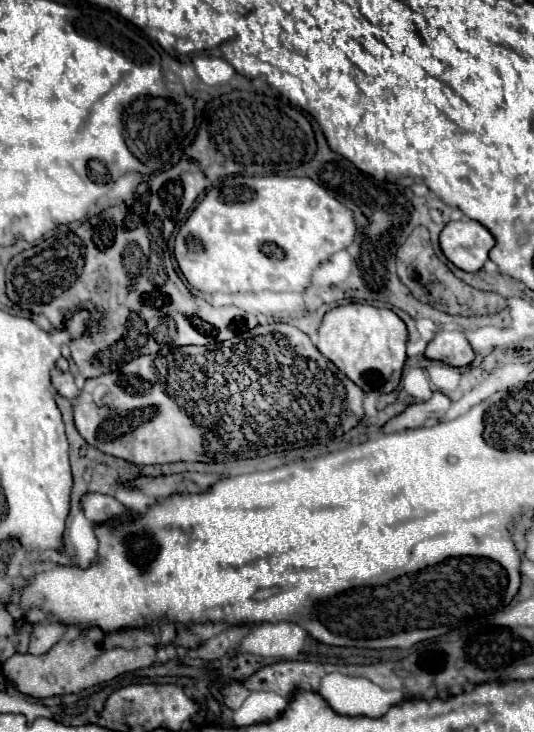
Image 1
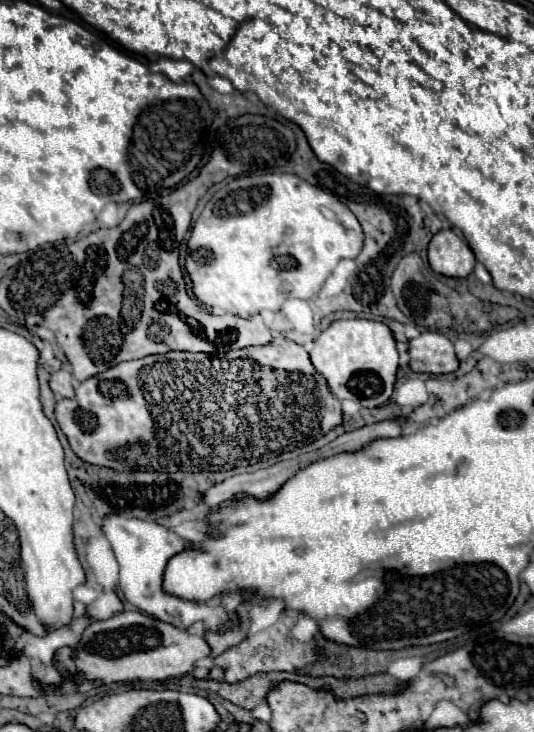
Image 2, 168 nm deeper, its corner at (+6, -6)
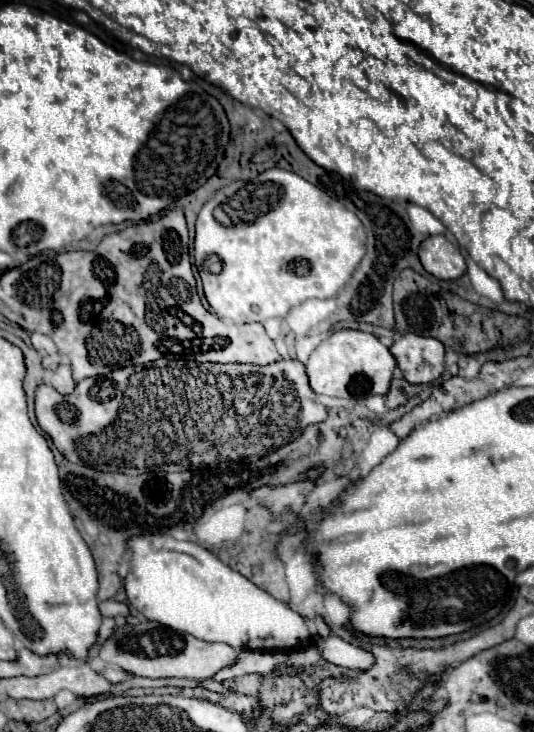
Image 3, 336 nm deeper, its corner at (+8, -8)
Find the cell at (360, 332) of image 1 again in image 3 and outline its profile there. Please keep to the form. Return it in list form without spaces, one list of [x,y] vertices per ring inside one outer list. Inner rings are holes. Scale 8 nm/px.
[[[338,330],[318,344],[306,362],[306,374],[310,378],[310,388],[316,394],[326,394],[334,398],[354,398],[362,400],[368,396],[386,396],[390,390],[392,372],[396,368],[396,358],[392,352],[370,332],[362,330]]]

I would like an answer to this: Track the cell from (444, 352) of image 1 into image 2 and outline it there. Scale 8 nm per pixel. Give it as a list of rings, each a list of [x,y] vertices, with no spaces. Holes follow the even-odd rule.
[[[422,332],[408,346],[410,368],[424,374],[450,374],[458,370],[458,358],[452,342],[440,332]]]

